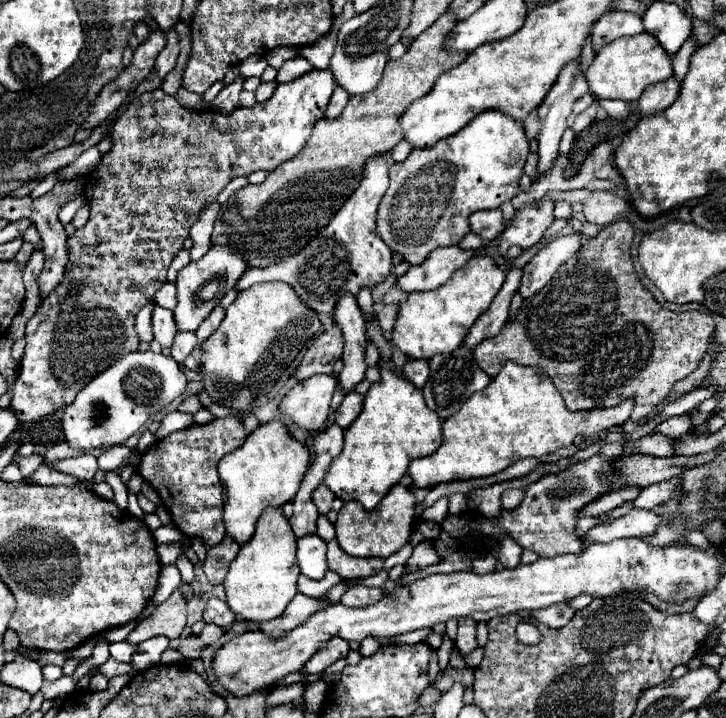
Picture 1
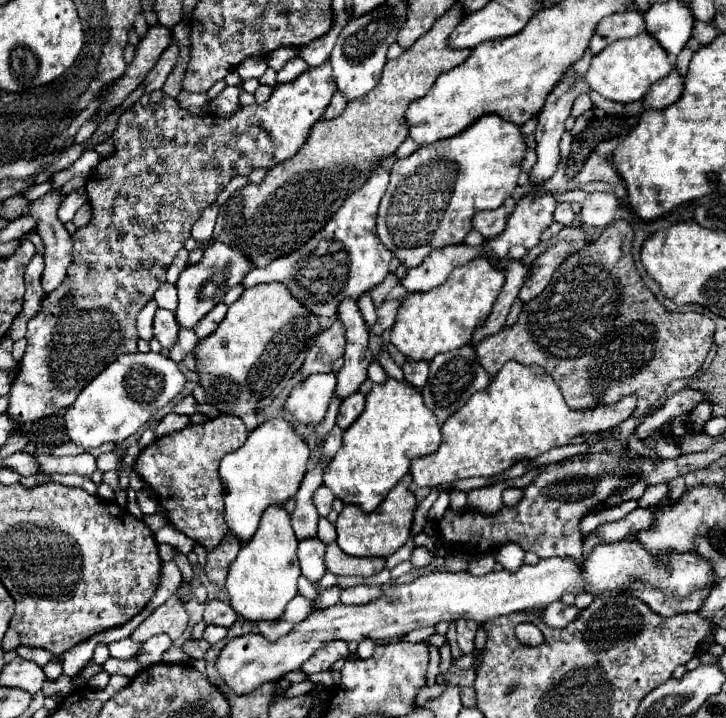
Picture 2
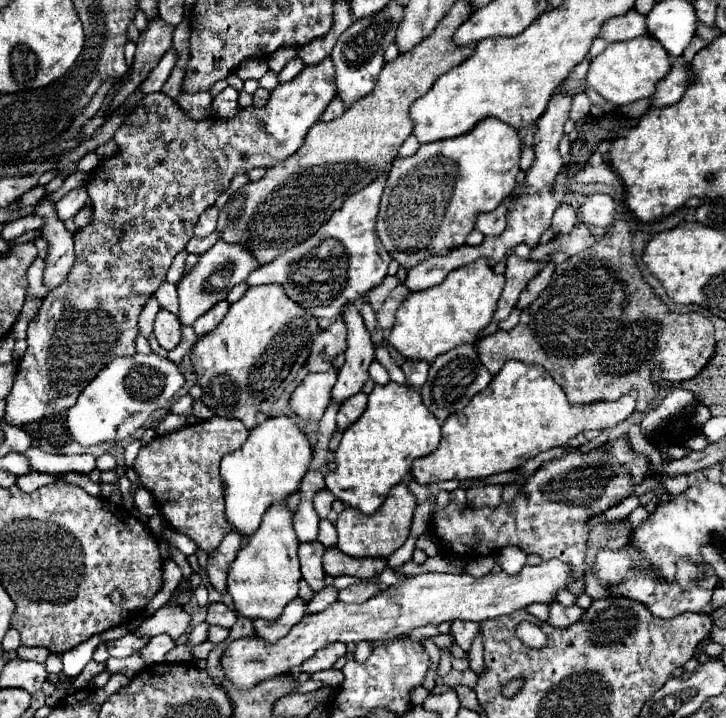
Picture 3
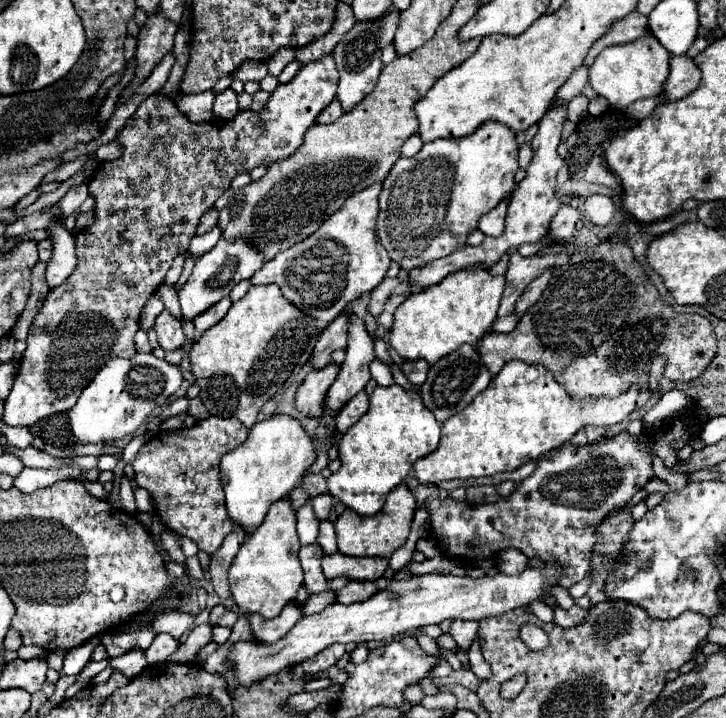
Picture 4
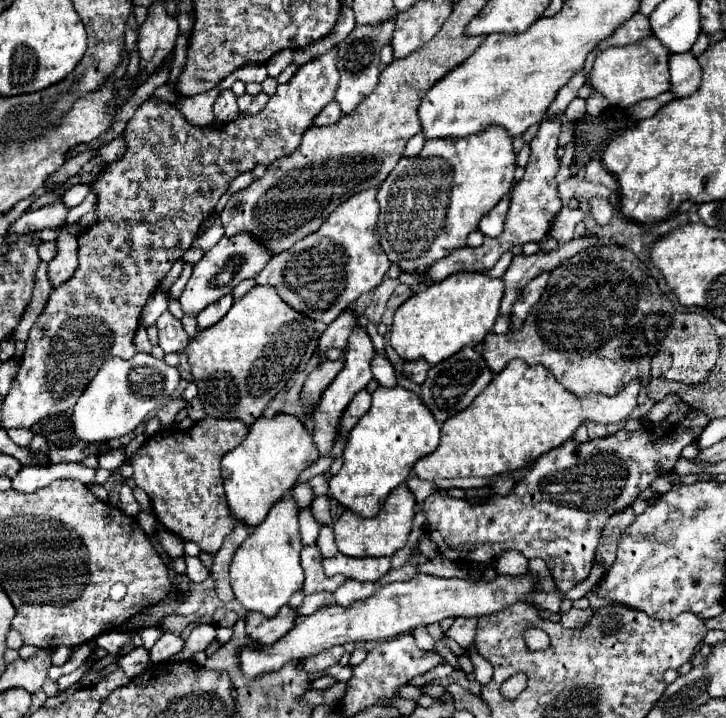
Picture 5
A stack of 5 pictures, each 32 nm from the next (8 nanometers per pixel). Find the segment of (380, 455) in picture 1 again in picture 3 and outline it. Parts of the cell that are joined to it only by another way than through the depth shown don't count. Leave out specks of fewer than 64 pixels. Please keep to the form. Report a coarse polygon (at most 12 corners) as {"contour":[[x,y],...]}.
{"contour":[[376,384],[326,488],[372,514],[440,444],[420,394]]}

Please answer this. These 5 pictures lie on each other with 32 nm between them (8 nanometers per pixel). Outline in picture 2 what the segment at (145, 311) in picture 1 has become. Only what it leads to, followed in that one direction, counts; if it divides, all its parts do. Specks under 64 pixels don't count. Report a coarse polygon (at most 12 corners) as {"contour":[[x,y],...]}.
{"contour":[[150,300],[136,318],[142,340],[152,340],[152,318],[158,304]]}

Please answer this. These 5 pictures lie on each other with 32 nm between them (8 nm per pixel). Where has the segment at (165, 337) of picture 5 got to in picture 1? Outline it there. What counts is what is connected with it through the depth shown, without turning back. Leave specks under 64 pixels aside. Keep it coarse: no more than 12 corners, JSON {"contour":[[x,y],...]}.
{"contour":[[154,306],[154,340],[172,346],[176,324],[172,310]]}

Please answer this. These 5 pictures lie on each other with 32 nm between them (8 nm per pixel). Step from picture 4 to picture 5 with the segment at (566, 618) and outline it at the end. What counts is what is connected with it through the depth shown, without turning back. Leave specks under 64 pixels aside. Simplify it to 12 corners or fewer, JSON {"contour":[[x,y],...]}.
{"contour":[[572,608],[560,612],[564,628],[582,628],[592,616],[592,610]]}

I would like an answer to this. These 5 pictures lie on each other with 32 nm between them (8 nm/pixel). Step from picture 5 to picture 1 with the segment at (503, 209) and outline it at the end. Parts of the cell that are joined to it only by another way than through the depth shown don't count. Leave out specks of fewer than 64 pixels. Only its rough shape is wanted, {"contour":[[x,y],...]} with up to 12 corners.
{"contour":[[484,210],[470,216],[470,230],[482,240],[504,232],[502,210]]}

